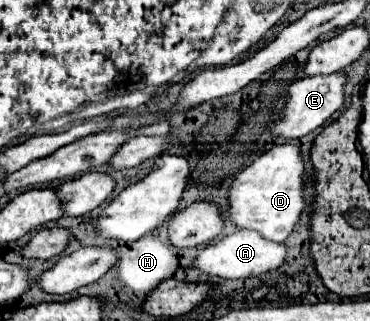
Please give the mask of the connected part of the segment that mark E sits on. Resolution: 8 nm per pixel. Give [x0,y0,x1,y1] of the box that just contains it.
[273,72,347,138]

